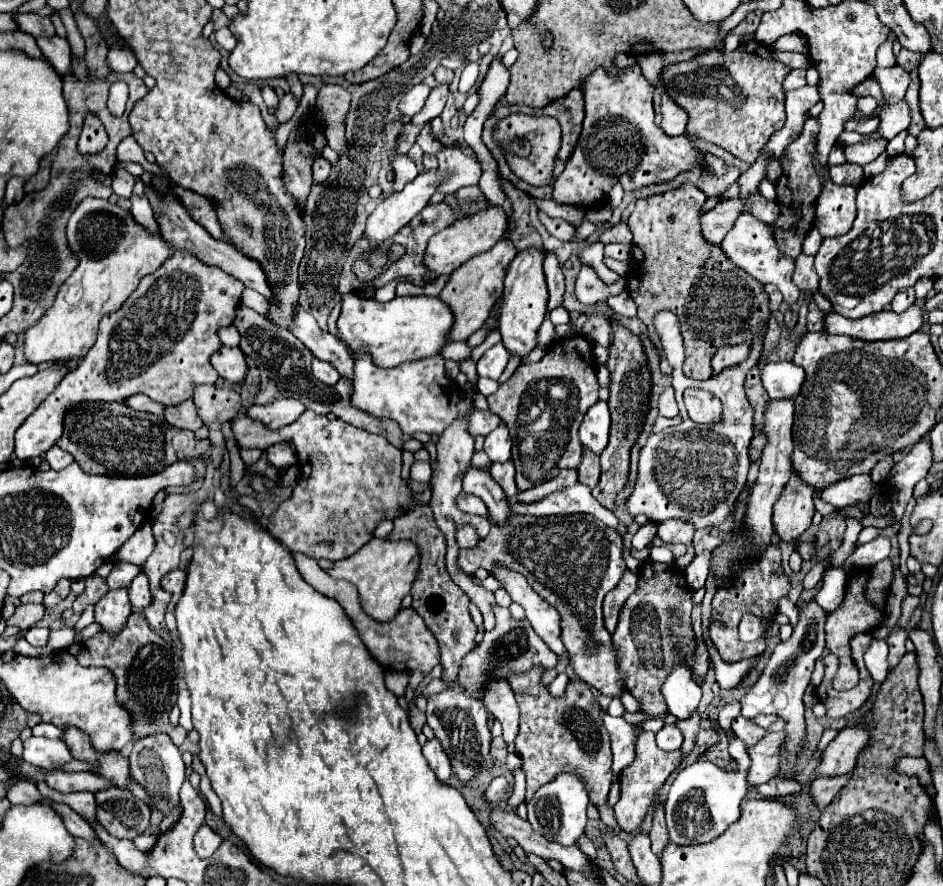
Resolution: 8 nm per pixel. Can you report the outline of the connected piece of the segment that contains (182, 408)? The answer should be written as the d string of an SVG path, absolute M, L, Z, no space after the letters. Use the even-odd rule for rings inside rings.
M188 399L180 405L170 405L164 409L164 419L168 423L172 423L174 427L180 427L180 429L188 429L188 431L196 431L202 427L202 421L196 413L196 407L194 403Z

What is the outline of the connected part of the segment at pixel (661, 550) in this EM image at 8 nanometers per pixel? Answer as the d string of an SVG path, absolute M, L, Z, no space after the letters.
M665 545L660 547L651 546L649 559L659 563L666 563L667 565L674 565L673 554Z

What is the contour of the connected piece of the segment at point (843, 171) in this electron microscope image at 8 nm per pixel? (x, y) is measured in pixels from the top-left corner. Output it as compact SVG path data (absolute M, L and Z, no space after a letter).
M844 163L844 165L832 165L830 167L830 177L836 185L852 185L854 181L858 181L860 177L864 175L862 167L860 165L850 165L850 163Z

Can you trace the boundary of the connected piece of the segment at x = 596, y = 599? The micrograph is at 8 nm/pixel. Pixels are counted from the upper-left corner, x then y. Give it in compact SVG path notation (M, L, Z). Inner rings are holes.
M510 515L506 525L496 525L492 521L490 533L480 541L480 545L476 545L476 549L462 549L458 565L466 575L472 575L478 567L494 573L496 565L522 573L528 585L558 609L562 619L562 643L572 671L602 695L620 697L626 687L618 669L610 633L604 629L602 599L616 587L627 568L622 559L622 548L620 535L592 515Z

